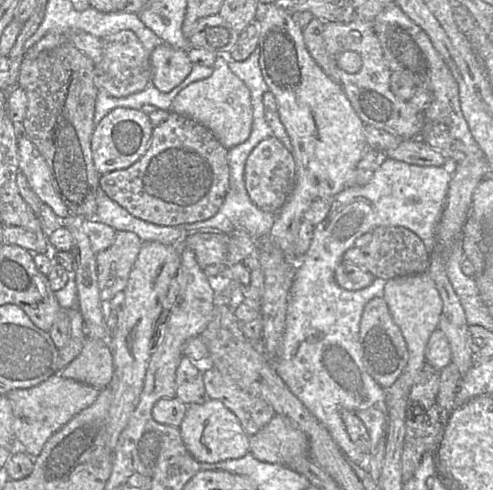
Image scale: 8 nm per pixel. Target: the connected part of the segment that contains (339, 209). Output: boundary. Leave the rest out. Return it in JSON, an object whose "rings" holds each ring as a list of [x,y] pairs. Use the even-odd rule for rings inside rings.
{"rings":[[[387,157],[375,171],[370,182],[364,186],[354,185],[334,196],[326,218],[318,223],[311,244],[299,258],[289,292],[285,330],[281,352],[274,368],[292,393],[326,427],[337,445],[349,459],[368,472],[370,453],[363,453],[350,439],[341,411],[347,409],[364,423],[370,438],[370,452],[377,448],[379,440],[386,435],[387,404],[386,390],[367,372],[363,362],[360,343],[360,321],[364,306],[375,297],[384,296],[385,278],[375,277],[373,282],[360,290],[347,290],[335,280],[335,269],[343,260],[344,253],[354,247],[356,239],[373,231],[377,226],[403,226],[417,234],[429,252],[436,244],[436,226],[441,218],[452,173],[444,166],[419,166]]]}

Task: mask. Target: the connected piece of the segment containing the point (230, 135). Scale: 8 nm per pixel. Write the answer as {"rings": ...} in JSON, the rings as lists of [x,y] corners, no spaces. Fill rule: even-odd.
{"rings":[[[217,52],[216,55],[217,57],[213,65],[213,74],[206,79],[198,80],[189,84],[178,93],[173,100],[170,111],[186,116],[203,125],[212,132],[222,146],[226,149],[230,149],[245,142],[251,133],[253,114],[251,96],[250,90],[244,82],[235,76],[229,69],[228,63],[233,60],[230,57],[230,53]]]}

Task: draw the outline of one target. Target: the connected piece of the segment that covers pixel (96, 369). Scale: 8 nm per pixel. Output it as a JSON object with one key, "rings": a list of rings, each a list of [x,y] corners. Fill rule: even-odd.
{"rings":[[[86,337],[80,354],[59,374],[101,390],[109,386],[113,372],[109,341]]]}

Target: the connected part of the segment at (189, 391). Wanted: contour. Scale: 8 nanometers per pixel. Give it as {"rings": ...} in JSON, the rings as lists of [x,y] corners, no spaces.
{"rings":[[[182,354],[176,369],[176,398],[186,405],[203,403],[206,396],[203,371],[194,364],[195,360]]]}

